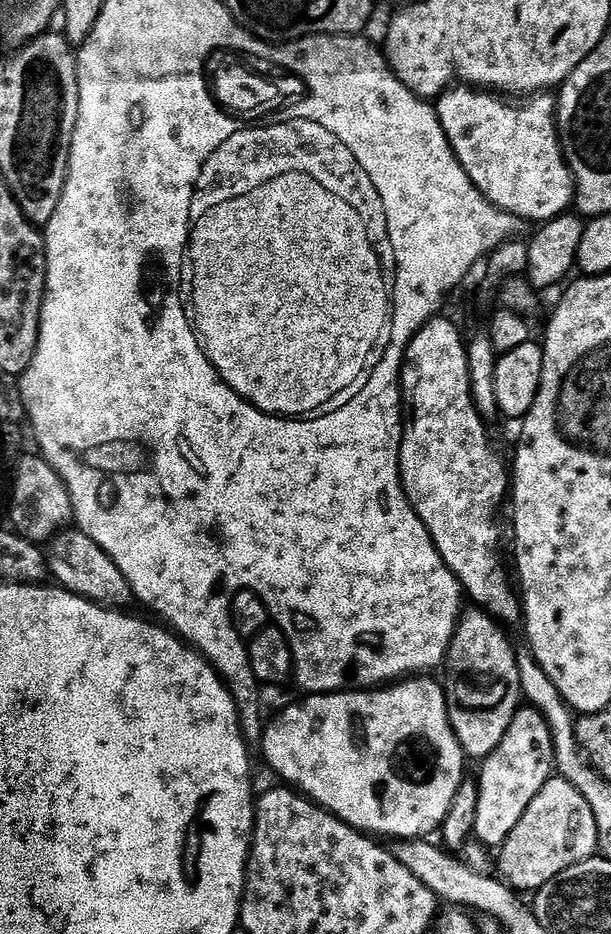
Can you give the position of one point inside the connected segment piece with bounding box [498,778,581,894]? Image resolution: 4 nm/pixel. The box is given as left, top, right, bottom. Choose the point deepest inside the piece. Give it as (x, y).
(529, 859)

